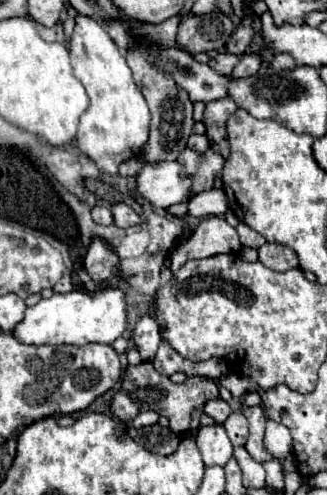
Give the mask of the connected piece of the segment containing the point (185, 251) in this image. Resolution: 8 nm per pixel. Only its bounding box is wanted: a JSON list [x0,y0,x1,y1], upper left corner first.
[170,217,242,273]

